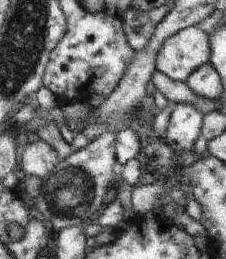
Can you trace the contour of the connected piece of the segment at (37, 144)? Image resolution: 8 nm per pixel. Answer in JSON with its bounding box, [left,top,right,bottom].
[19,138,60,177]

